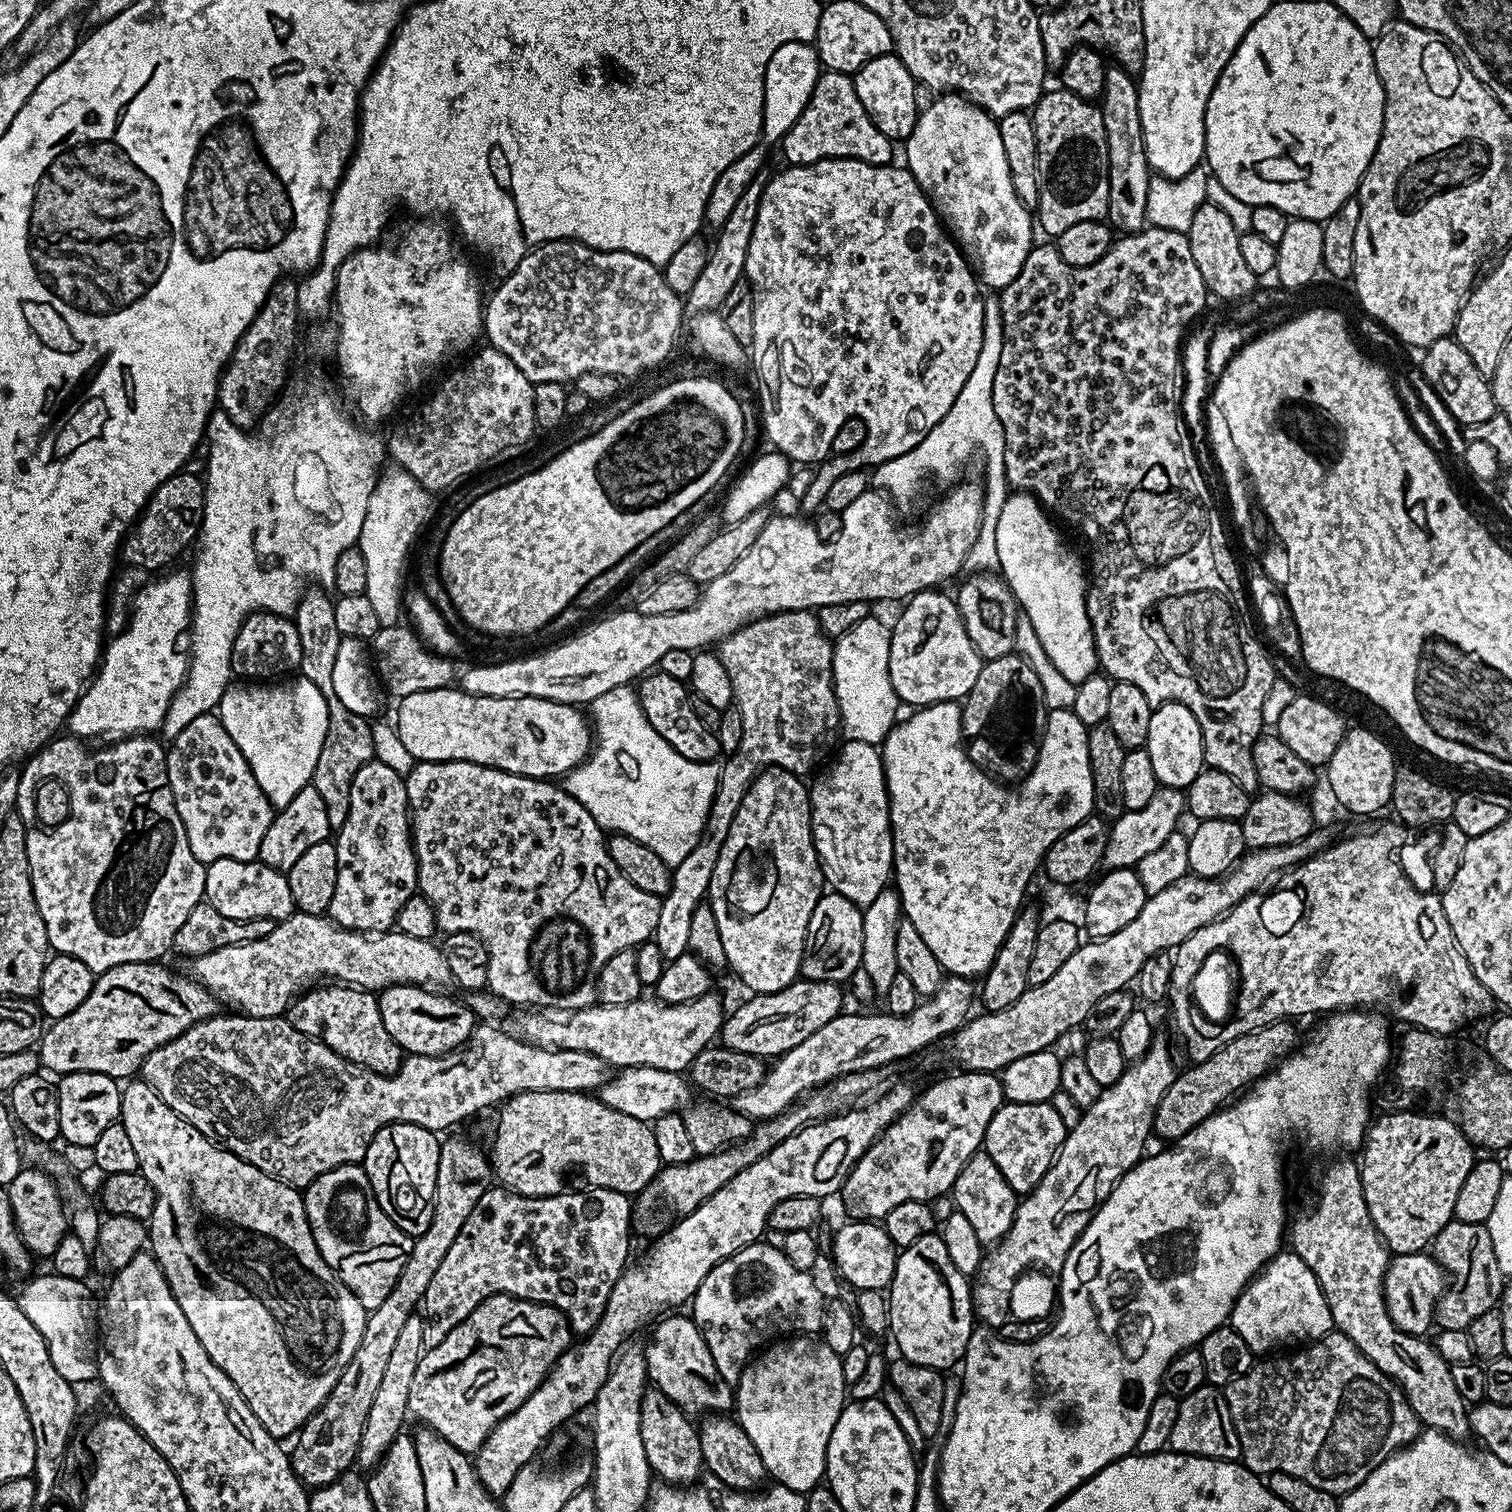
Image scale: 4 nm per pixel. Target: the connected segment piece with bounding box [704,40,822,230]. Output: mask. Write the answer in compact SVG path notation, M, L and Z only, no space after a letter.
M795 40L783 43L771 55L763 80L764 112L761 141L747 151L742 158L731 163L714 182L714 189L710 192L710 198L707 199L704 211L707 227L718 230L723 226L731 211L734 210L734 206L738 204L738 200L742 198L742 194L746 192L746 187L752 185L762 174L760 172L765 166L770 152L769 144L781 143L784 136L789 133L790 127L794 126L801 117L802 110L806 108L806 104L814 92L814 86L817 85L821 71L820 56L817 54L815 45L810 42L802 43Z

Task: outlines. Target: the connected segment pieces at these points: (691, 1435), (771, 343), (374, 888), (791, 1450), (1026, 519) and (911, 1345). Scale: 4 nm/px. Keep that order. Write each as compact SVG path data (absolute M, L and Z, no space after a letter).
M649 1386L644 1390L640 1417L642 1446L646 1450L646 1462L653 1473L659 1479L661 1476L664 1479L661 1481L668 1486L688 1486L699 1481L700 1472L702 1473L704 1468L702 1442L697 1425L693 1423L688 1413L681 1410L674 1402L670 1402L670 1398L662 1394L662 1390Z
M838 158L837 160L819 160L813 164L793 164L784 166L784 169L777 174L771 181L765 183L764 193L760 199L758 206L758 222L754 222L754 234L750 234L750 250L746 254L746 266L744 267L744 275L749 284L752 286L754 294L754 342L750 346L750 364L756 367L756 380L760 383L760 402L758 400L758 412L762 417L762 432L773 449L787 456L789 461L800 464L810 464L816 466L821 461L829 459L833 455L832 443L834 442L834 434L838 434L838 430L842 427L842 422L846 422L855 416L866 426L868 433L862 442L862 446L856 453L859 467L866 470L875 469L878 464L885 464L894 458L898 458L902 454L906 454L910 450L914 450L914 446L918 446L918 442L922 442L922 438L926 438L926 434L930 434L930 430L934 430L934 426L938 426L938 422L942 422L942 418L946 418L946 410L950 410L950 406L954 406L954 398L958 398L958 394L962 394L962 386L966 386L966 378L970 378L971 372L974 371L974 362L978 362L978 353L982 350L982 330L984 329L984 301L985 297L980 296L982 293L982 285L972 267L968 263L963 252L960 251L959 244L946 231L945 225L942 223L941 217L938 215L933 203L924 193L924 189L912 177L907 167L900 166L896 168L892 164L871 164L870 162L862 162L861 160L847 160L846 158Z
M378 759L368 760L354 774L354 782L350 786L350 814L346 814L346 822L338 829L334 836L336 853L338 854L338 886L334 886L334 898L330 898L330 906L327 910L328 919L334 921L339 928L349 928L355 932L386 932L395 925L398 910L406 906L406 902L411 896L418 892L418 866L416 865L416 851L412 849L412 826L410 823L410 813L408 811L408 795L404 785L405 777L399 772L390 770L386 762Z
M808 1334L801 1338L784 1338L765 1347L762 1354L748 1361L742 1378L734 1385L735 1419L742 1430L746 1430L746 1438L754 1442L765 1473L775 1483L805 1494L821 1483L822 1470L826 1466L828 1436L834 1434L837 1415L845 1403L846 1385L838 1357L834 1350L824 1347L823 1339Z
M1013 491L1006 498L1006 502L1002 506L1002 514L998 514L998 530L996 531L996 545L998 546L998 562L1000 563L998 572L1004 577L1008 584L1009 590L1016 596L1016 603L1022 609L1023 615L1030 622L1030 626L1034 626L1034 631L1038 634L1038 642L1042 642L1042 650L1046 650L1046 654L1050 657L1050 662L1054 662L1054 668L1063 674L1066 678L1070 678L1070 682L1074 685L1080 684L1086 678L1097 675L1098 661L1096 659L1096 643L1092 637L1092 627L1090 626L1090 618L1088 617L1088 585L1089 577L1086 575L1086 564L1080 561L1080 556L1064 541L1064 536L1058 529L1052 525L1053 517L1049 515L1043 504L1032 495L1031 492Z
M931 1232L903 1248L886 1295L890 1336L897 1340L897 1353L903 1359L937 1370L955 1369L963 1361L974 1327L972 1290L969 1277L958 1272L940 1234Z

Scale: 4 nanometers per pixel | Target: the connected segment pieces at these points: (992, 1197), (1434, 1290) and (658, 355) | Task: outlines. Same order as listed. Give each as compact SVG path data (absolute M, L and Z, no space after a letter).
M986 1151L976 1152L962 1166L958 1178L954 1182L950 1199L953 1200L955 1211L966 1216L967 1221L974 1226L974 1231L984 1246L997 1244L1014 1222L1016 1205L1018 1203L1018 1193L1002 1178L1002 1170L994 1166L994 1158Z
M1427 1251L1393 1255L1384 1275L1384 1301L1394 1326L1398 1326L1398 1330L1411 1336L1427 1337L1427 1332L1433 1331L1436 1304L1440 1301L1440 1295L1444 1293L1445 1287L1446 1273L1435 1255Z
M551 240L545 244L537 244L532 251L528 252L522 262L514 271L507 273L504 280L496 288L493 296L489 295L484 309L484 331L483 335L488 336L487 343L493 348L497 348L526 378L532 381L533 385L542 382L558 382L567 385L574 382L582 374L614 374L621 378L636 378L652 369L659 368L665 361L673 355L672 347L676 344L676 335L680 332L680 319L686 316L686 308L682 303L682 298L670 286L666 286L666 278L663 271L657 265L646 262L646 258L636 254L626 254L625 252L603 252L597 248L591 248L585 244L579 244L576 240Z

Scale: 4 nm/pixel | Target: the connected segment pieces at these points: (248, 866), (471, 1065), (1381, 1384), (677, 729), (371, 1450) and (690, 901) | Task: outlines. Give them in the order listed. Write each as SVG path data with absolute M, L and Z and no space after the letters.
M218 858L206 867L204 894L207 903L212 904L218 914L226 914L226 918L235 920L266 918L279 922L290 918L296 911L294 894L290 894L287 875L276 868L261 864L259 859Z
M223 1014L211 1016L208 1020L203 1020L194 1026L190 1026L188 1030L178 1034L178 1038L158 1046L158 1050L151 1052L144 1060L144 1065L140 1068L139 1075L155 1090L158 1098L162 1098L162 1102L166 1102L166 1106L170 1106L170 1110L174 1110L186 1122L193 1124L203 1136L207 1136L209 1140L219 1144L221 1148L228 1149L229 1152L234 1153L238 1158L258 1166L258 1170L278 1178L283 1184L292 1185L297 1190L307 1188L319 1176L334 1170L338 1166L360 1164L363 1161L366 1150L370 1146L370 1142L374 1138L374 1134L378 1134L378 1130L383 1128L385 1124L413 1124L414 1126L422 1126L426 1130L437 1134L444 1134L452 1130L447 1130L447 1128L452 1128L455 1124L460 1124L463 1120L470 1119L475 1112L480 1112L483 1108L493 1107L492 1109L495 1109L511 1096L517 1096L523 1092L550 1092L553 1094L583 1092L592 1094L599 1090L610 1078L610 1065L594 1054L586 1054L582 1050L539 1048L537 1044L531 1044L530 1041L521 1038L519 1035L516 1035L517 1037L511 1036L510 1033L503 1032L500 1028L495 1028L497 1025L492 1022L477 1023L476 1029L474 1029L472 1036L463 1048L455 1048L453 1052L447 1052L441 1056L409 1055L392 1076L383 1076L362 1067L361 1064L343 1060L338 1053L330 1050L321 1040L315 1040L298 1030L294 1030L294 1026L290 1026L290 1022L284 1016L232 1015L236 1016L223 1016Z
M1333 1330L1327 1332L1321 1340L1313 1340L1307 1346L1289 1352L1292 1352L1289 1356L1276 1354L1271 1358L1257 1359L1252 1368L1246 1370L1246 1374L1223 1385L1222 1391L1226 1398L1226 1406L1230 1410L1234 1430L1240 1439L1240 1460L1245 1468L1249 1468L1250 1471L1257 1474L1285 1472L1302 1482L1310 1482L1310 1486L1318 1486L1318 1490L1343 1494L1357 1488L1376 1467L1382 1462L1386 1462L1386 1458L1390 1458L1407 1444L1413 1444L1416 1441L1416 1437L1422 1431L1422 1425L1414 1414L1410 1402L1404 1397L1404 1392L1391 1378L1382 1374L1382 1370L1378 1370L1378 1366L1374 1366L1374 1362L1370 1362L1370 1358L1366 1358L1366 1354L1362 1354L1362 1350L1358 1350L1358 1346L1354 1346L1354 1342L1350 1342L1350 1338L1346 1338L1346 1334Z
M653 670L639 681L640 705L654 730L658 730L661 740L670 742L678 756L686 758L692 764L706 764L715 761L721 755L720 743L716 733L694 714L692 709L693 693L689 685L678 678L670 678L670 674Z
M413 1314L406 1322L406 1326L402 1326L401 1332L398 1333L394 1350L390 1353L390 1359L382 1377L382 1383L378 1385L378 1395L374 1397L374 1402L370 1405L370 1415L366 1418L366 1430L362 1430L362 1442L358 1442L355 1462L357 1469L375 1468L386 1454L390 1442L394 1442L394 1438L405 1431L404 1419L409 1419L410 1416L408 1411L410 1386L414 1386L414 1374L418 1370L418 1362L426 1351L424 1326L425 1321L419 1315Z
M812 610L775 612L773 616L763 616L720 641L718 655L722 666L726 666L726 674L730 674L730 686L734 686L734 707L742 714L742 742L738 750L725 759L728 761L724 768L722 764L719 769L720 781L716 787L716 797L706 818L704 833L698 838L698 846L692 847L686 858L675 861L672 885L668 895L661 899L654 943L658 950L662 950L665 961L678 958L688 951L690 922L694 918L692 912L698 910L698 906L707 897L712 871L718 862L718 854L722 854L722 842L726 842L730 822L734 822L734 814L738 806L742 806L742 798L748 793L753 780L765 768L773 766L784 768L787 772L805 774L827 754L828 748L837 747L836 736L838 738L841 735L841 723L835 686L832 684L833 645L833 641L822 630L819 615Z

